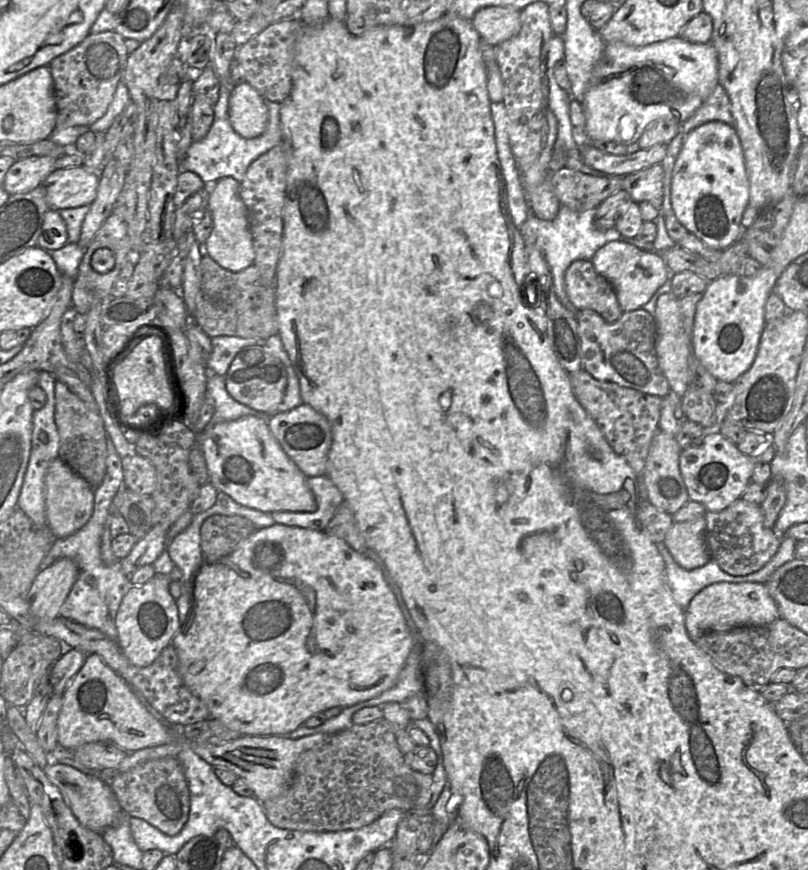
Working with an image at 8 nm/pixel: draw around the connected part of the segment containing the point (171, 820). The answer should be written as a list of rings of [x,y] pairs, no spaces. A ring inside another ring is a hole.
[[[172,757],[146,761],[114,775],[108,783],[122,810],[140,818],[166,835],[177,835],[189,818],[190,792],[181,763]]]

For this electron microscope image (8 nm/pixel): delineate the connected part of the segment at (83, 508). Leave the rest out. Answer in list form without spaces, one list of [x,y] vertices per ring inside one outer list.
[[[60,457],[51,461],[45,476],[45,513],[49,528],[57,538],[65,538],[81,529],[91,518],[94,489]]]

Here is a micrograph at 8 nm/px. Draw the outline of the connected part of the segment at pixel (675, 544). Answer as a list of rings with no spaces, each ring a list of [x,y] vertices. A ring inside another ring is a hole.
[[[705,515],[689,521],[674,522],[663,543],[675,562],[684,569],[699,568],[711,559],[706,543]]]

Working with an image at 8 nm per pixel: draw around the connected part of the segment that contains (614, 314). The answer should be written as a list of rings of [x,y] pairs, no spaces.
[[[591,260],[570,264],[565,272],[565,288],[578,310],[593,310],[608,323],[615,322],[623,313],[613,285],[596,272]]]

